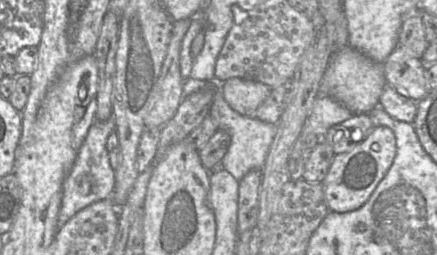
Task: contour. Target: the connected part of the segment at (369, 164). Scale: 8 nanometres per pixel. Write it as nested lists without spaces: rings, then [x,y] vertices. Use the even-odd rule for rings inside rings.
[[[386,126],[374,127],[367,138],[353,150],[335,155],[326,177],[321,182],[329,210],[345,213],[360,208],[386,175],[395,155],[396,137]],[[375,143],[380,146],[378,151],[371,147]]]

